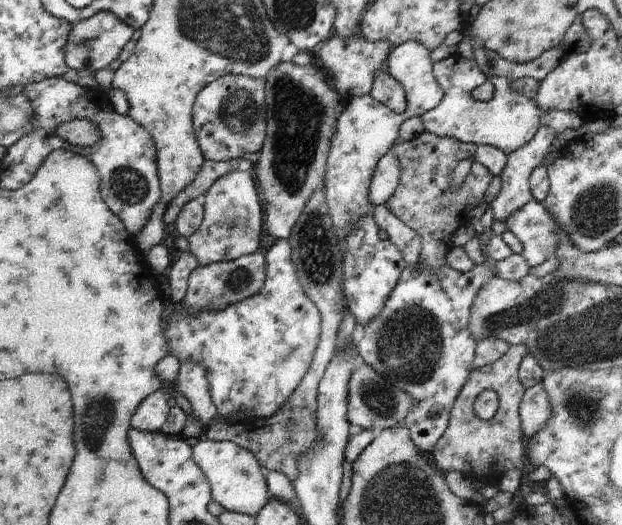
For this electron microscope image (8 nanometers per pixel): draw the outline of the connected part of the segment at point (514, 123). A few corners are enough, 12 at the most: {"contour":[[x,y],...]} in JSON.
{"contour":[[474,59],[433,63],[443,98],[419,116],[426,131],[507,155],[537,134],[540,110],[489,78]]}

